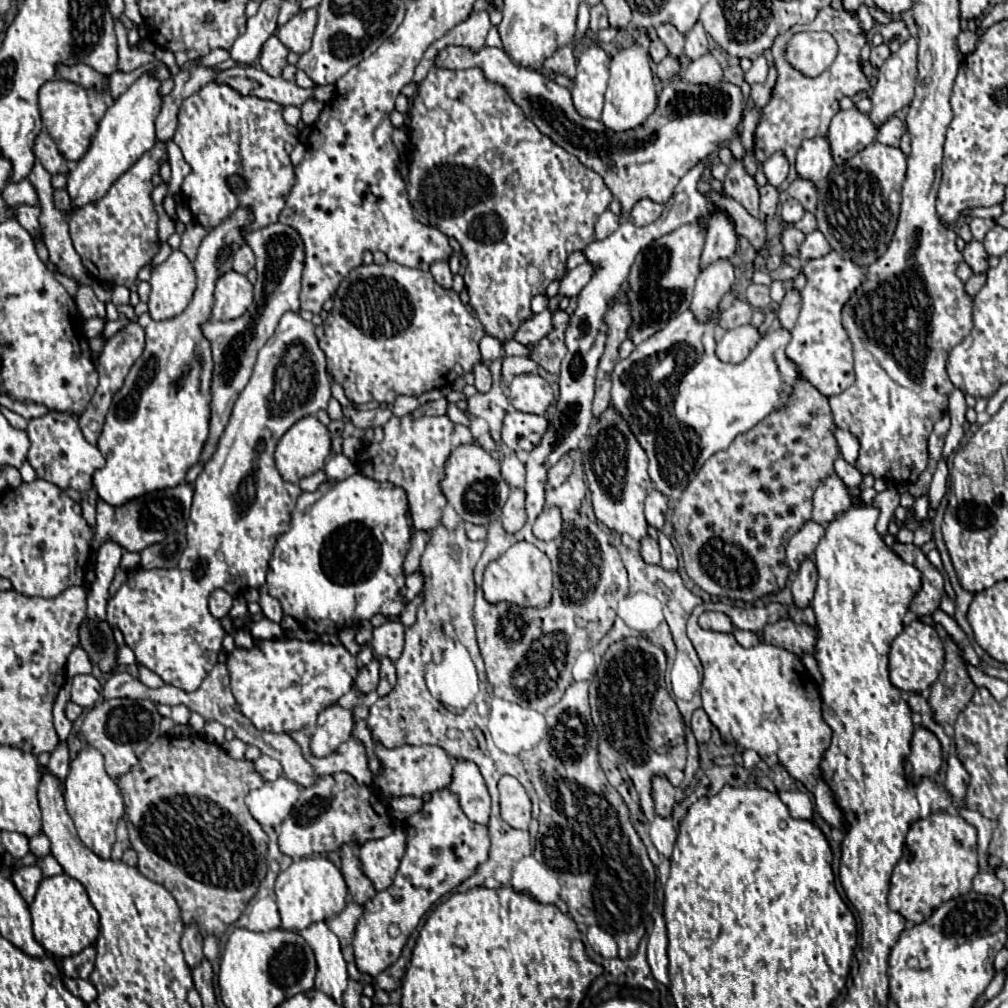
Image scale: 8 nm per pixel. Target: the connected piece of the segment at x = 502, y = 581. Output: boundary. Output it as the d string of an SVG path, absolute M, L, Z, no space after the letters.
M518 542L512 548L508 548L508 552L502 554L498 560L494 560L486 566L482 590L484 590L484 598L490 604L510 602L520 608L544 608L552 600L550 560L536 546L532 546L528 542Z

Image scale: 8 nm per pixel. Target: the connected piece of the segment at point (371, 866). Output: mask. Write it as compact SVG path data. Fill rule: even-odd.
M398 826L392 834L362 844L358 856L362 860L364 874L374 882L376 890L386 890L392 884L392 878L406 852L406 842L406 832Z

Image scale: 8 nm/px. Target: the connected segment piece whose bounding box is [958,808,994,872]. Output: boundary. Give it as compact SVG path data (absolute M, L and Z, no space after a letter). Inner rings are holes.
M958 810L958 814L968 822L972 824L976 830L978 830L978 862L980 868L985 871L994 871L988 864L988 844L990 844L990 838L992 838L992 830L994 830L994 822L990 822L988 818L984 818L982 814L974 812L974 810Z

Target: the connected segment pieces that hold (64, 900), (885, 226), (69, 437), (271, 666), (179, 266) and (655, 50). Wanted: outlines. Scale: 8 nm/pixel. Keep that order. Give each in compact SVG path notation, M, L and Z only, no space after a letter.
M66 874L44 878L40 882L36 898L30 904L30 914L36 942L56 958L76 956L86 946L92 946L100 932L98 912L90 904L84 886Z
M872 142L848 162L834 166L830 176L818 182L818 230L838 254L862 266L870 266L886 252L898 220L904 174L904 152L894 146Z
M48 412L40 418L28 420L28 438L30 438L30 450L28 450L28 462L36 470L38 478L56 484L58 488L74 488L78 492L90 490L90 478L96 470L104 466L104 458L100 450L86 442L82 436L80 424L74 416L62 414L62 412Z
M294 638L280 640L254 640L250 650L234 648L226 662L230 670L230 690L234 694L234 710L246 716L258 730L264 732L296 732L314 728L316 718L328 704L352 690L356 676L356 658L344 646L332 646L322 642L302 642Z
M172 250L168 260L152 270L150 278L150 316L168 320L184 312L196 290L196 272L184 252Z
M654 40L654 42L650 44L650 56L652 56L652 60L658 64L658 62L662 62L662 60L668 56L668 50L666 50L666 46L664 46L660 40Z

